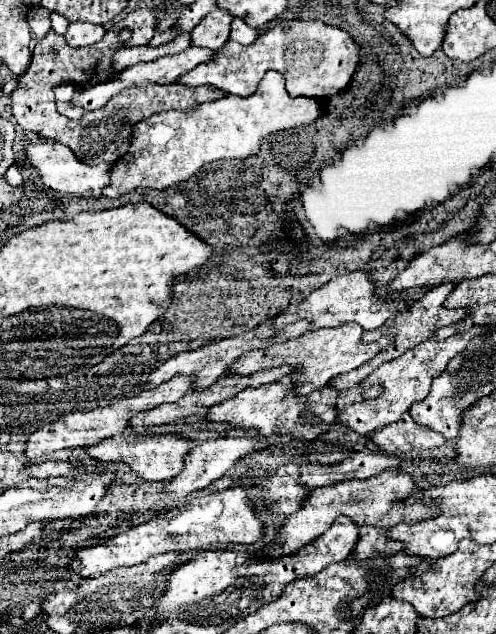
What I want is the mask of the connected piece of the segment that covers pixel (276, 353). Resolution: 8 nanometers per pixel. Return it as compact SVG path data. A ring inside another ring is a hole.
M348 322L342 324L338 328L320 328L320 330L312 330L306 332L294 340L284 340L284 342L276 342L268 348L260 348L260 350L252 350L250 354L242 354L242 358L238 358L238 362L234 362L234 370L228 372L238 372L238 374L252 374L256 370L262 368L272 368L272 366L282 366L282 364L290 364L290 366L298 366L298 372L292 374L292 382L298 386L300 394L310 394L312 390L324 386L328 380L332 380L338 374L350 372L354 368L358 368L360 364L368 362L370 358L374 358L380 350L384 350L386 346L390 346L392 338L390 336L382 336L376 342L362 342L362 326Z

